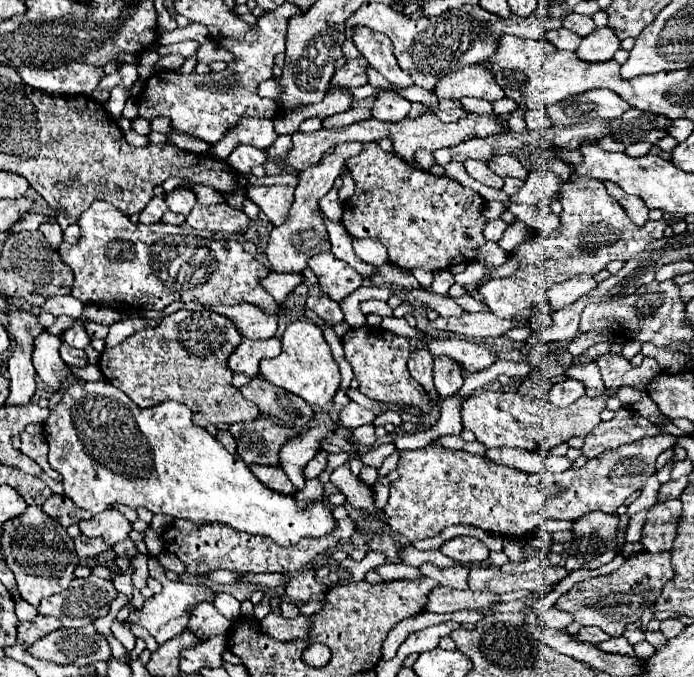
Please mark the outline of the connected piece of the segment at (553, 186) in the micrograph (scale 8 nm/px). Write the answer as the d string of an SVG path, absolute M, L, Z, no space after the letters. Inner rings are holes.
M546 170L546 172L530 172L526 178L526 184L520 192L510 196L510 202L514 204L536 204L544 198L554 198L560 190L560 178Z

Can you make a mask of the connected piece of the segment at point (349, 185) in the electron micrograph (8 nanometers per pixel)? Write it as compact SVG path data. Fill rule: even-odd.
M344 172L342 174L342 180L344 180L344 184L342 184L340 192L338 192L338 198L340 198L340 202L346 202L348 198L352 198L356 186L354 186L354 178L350 176L350 172Z

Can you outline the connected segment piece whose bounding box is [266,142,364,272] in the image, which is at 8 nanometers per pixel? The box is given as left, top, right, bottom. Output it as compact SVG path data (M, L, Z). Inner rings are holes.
M346 142L338 144L332 154L324 156L316 166L310 166L300 172L300 184L296 186L296 198L294 204L288 212L288 218L282 226L274 226L268 246L266 246L266 256L270 262L270 270L274 272L302 272L308 266L308 258L320 252L330 252L330 240L326 232L326 224L322 222L322 212L318 200L334 186L334 180L338 174L346 168L346 160L352 156L358 156L362 152L364 144L358 142Z

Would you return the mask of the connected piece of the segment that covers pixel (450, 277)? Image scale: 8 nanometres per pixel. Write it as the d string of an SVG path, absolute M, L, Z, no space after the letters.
M442 270L442 272L434 272L434 282L432 282L432 290L436 294L446 296L450 286L454 284L454 274L450 270Z

